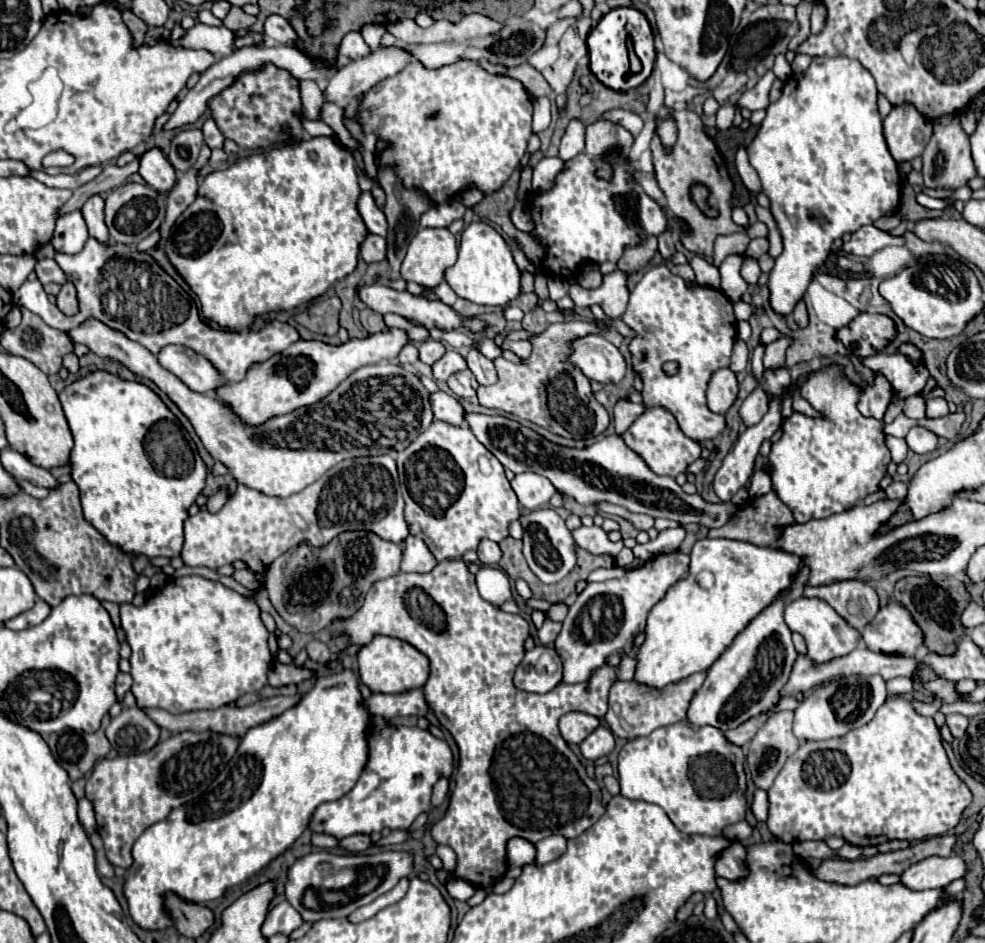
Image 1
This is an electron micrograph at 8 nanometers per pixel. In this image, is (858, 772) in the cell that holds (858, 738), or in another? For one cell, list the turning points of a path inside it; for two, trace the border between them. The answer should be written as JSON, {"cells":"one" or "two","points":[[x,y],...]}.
{"cells":"one","points":[[859,754]]}

